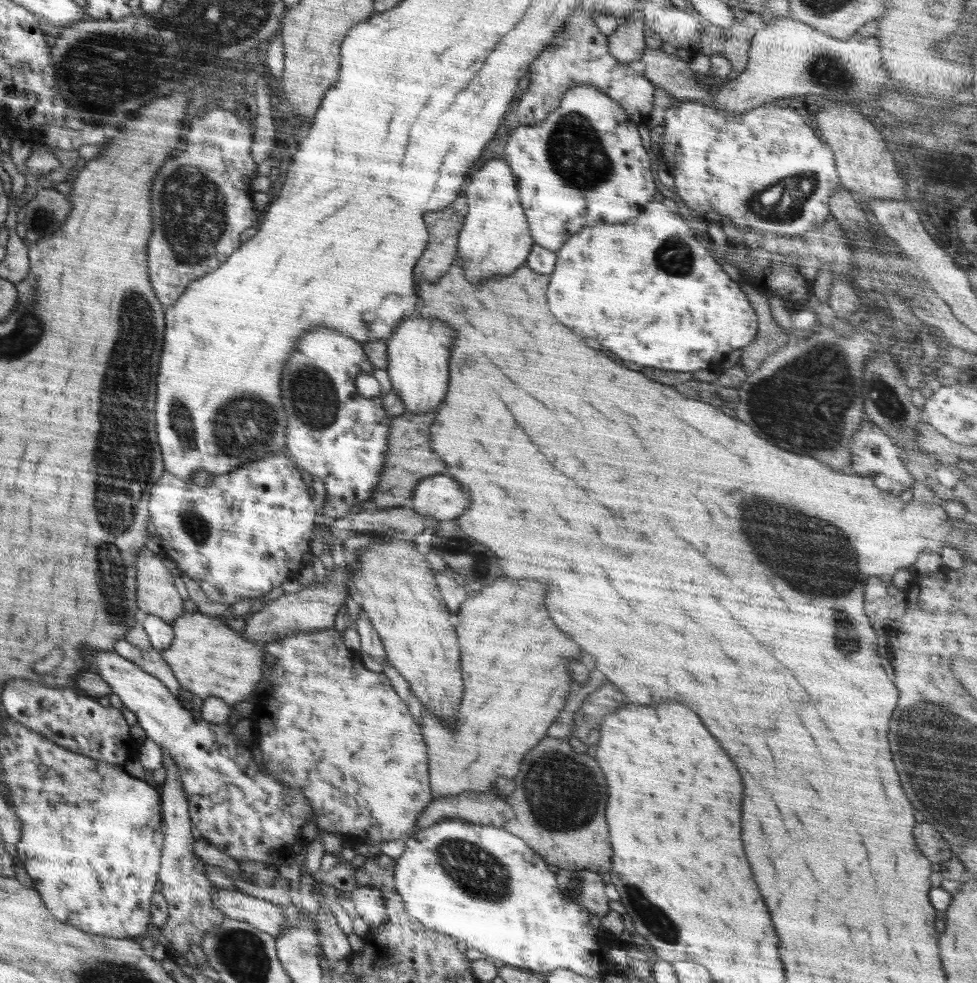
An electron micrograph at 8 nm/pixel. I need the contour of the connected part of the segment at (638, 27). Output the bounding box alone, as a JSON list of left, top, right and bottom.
[607,5,646,64]

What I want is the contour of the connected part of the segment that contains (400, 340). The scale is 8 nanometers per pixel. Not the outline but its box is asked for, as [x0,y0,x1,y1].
[387,317,454,413]

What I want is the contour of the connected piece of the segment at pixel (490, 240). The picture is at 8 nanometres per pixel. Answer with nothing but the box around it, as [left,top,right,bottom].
[458,160,534,284]

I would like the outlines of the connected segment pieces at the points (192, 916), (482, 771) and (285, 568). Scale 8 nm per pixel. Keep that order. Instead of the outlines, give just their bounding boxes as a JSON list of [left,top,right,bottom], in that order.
[[158,750,226,952],[422,578,582,800],[151,451,317,605]]

